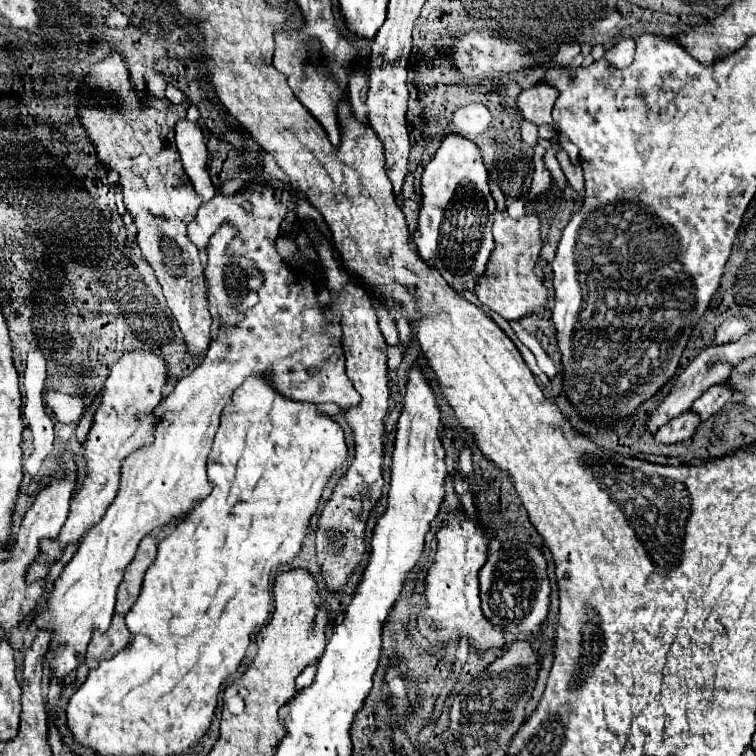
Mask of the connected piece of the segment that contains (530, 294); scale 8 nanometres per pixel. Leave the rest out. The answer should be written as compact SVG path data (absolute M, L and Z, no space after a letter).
M495 212L493 218L495 250L489 258L485 276L477 282L475 294L481 300L481 304L489 308L499 308L499 314L505 320L519 320L547 302L547 288L541 282L541 276L537 274L541 250L539 218L535 214L525 214L523 218L513 220L507 212Z

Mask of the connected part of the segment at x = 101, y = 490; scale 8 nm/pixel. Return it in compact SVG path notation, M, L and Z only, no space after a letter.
M143 350L127 352L119 362L111 366L111 372L105 380L105 390L101 394L101 404L93 414L91 430L87 434L87 440L83 442L87 476L81 488L71 498L71 512L59 536L55 540L41 540L41 546L39 546L41 552L25 576L27 584L45 578L49 574L49 566L61 560L65 546L81 540L85 532L103 518L103 514L107 512L109 504L115 500L115 494L119 490L121 462L131 452L143 446L149 446L153 440L153 428L157 420L153 416L153 410L163 400L165 384L167 384L167 366L159 356L151 352L143 352Z

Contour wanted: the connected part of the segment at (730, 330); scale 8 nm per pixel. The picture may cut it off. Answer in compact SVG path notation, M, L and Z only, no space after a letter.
M731 318L727 322L723 322L719 328L717 328L717 334L715 334L715 344L727 344L727 342L735 342L739 340L743 334L747 334L751 328L745 320L741 318Z

